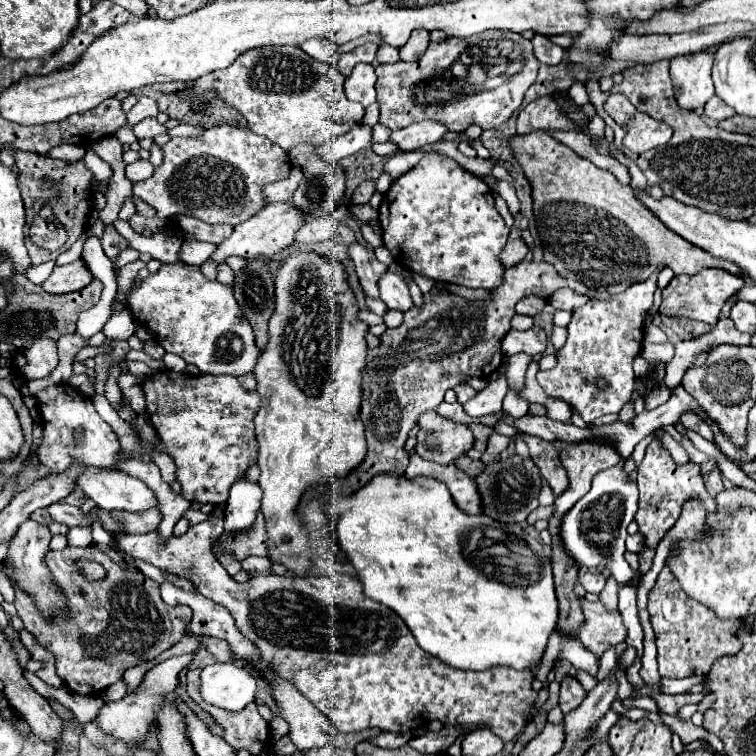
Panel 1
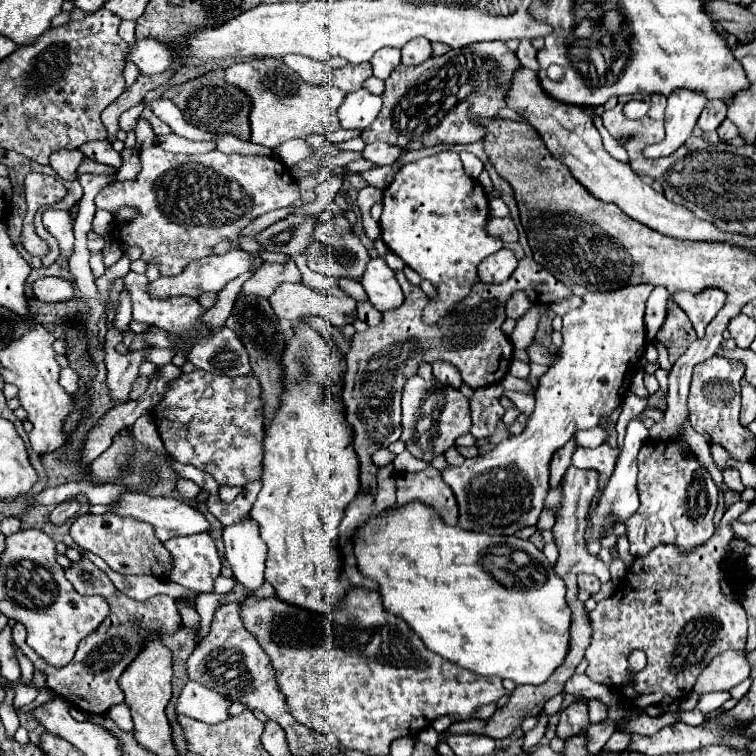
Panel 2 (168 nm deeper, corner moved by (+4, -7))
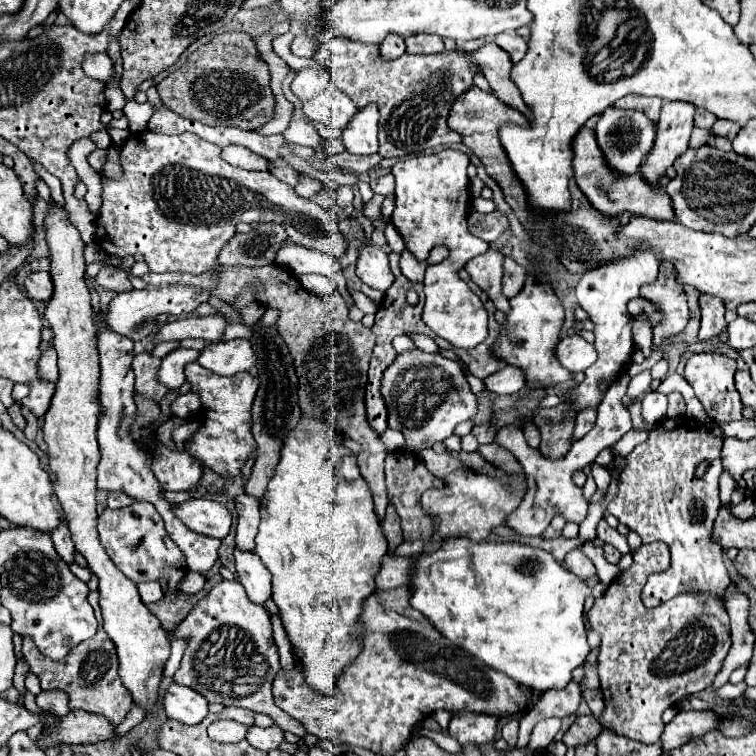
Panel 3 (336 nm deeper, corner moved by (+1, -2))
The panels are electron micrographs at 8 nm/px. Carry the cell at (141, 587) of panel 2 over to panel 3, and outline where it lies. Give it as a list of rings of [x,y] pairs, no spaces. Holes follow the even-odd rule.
[[[151,581],[151,583],[137,583],[137,589],[141,593],[141,601],[145,605],[159,601],[161,595],[163,595],[159,583],[155,583],[155,581]]]

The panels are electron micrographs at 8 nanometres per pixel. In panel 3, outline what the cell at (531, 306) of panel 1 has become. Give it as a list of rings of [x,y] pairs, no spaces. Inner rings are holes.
[[[507,255],[507,259],[505,259],[505,275],[503,275],[503,295],[507,295],[507,299],[515,297],[523,289],[525,277],[527,277],[527,269],[517,265]]]

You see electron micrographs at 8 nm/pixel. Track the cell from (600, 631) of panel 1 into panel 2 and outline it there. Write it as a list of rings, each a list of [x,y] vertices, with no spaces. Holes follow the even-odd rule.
[[[734,502],[726,508],[716,534],[710,538],[706,546],[700,546],[692,554],[682,554],[672,544],[656,546],[650,554],[644,558],[636,558],[632,566],[626,572],[626,578],[618,586],[618,590],[596,604],[596,608],[588,614],[592,624],[592,638],[590,646],[586,650],[586,660],[590,662],[586,674],[600,684],[614,686],[620,694],[624,706],[646,710],[650,706],[660,706],[664,696],[686,696],[694,684],[698,674],[710,664],[712,656],[730,650],[730,648],[744,648],[746,644],[746,612],[740,604],[730,602],[722,590],[720,590],[720,562],[726,558],[726,546],[734,538],[734,532],[730,528],[732,520],[738,520],[744,510],[748,510],[750,502]],[[634,650],[642,650],[648,656],[648,664],[636,672],[630,674],[628,668],[628,656]]]

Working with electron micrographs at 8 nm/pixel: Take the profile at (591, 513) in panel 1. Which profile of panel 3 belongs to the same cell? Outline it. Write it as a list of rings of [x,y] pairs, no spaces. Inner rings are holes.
[[[647,393],[641,401],[641,417],[645,425],[655,425],[659,419],[665,419],[667,411],[667,397],[663,393]]]

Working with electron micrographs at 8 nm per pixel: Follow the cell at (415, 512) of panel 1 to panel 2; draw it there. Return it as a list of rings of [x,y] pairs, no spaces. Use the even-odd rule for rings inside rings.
[[[410,502],[408,506],[404,508],[394,508],[390,512],[386,512],[384,516],[372,520],[370,524],[366,524],[366,528],[362,528],[358,532],[358,538],[356,538],[356,544],[354,544],[354,554],[356,554],[356,560],[358,560],[358,568],[370,576],[372,580],[376,580],[380,584],[380,594],[382,594],[382,600],[384,600],[384,608],[400,618],[404,618],[408,622],[408,626],[422,638],[422,642],[436,654],[444,656],[446,660],[452,660],[456,662],[458,666],[462,668],[470,668],[472,672],[480,674],[480,676],[498,676],[502,680],[512,680],[516,684],[532,684],[532,686],[540,686],[544,684],[552,674],[554,670],[564,662],[564,656],[568,652],[568,640],[570,640],[570,622],[572,622],[572,612],[568,608],[568,602],[566,602],[566,584],[564,580],[560,580],[552,568],[552,564],[546,560],[546,556],[528,540],[520,540],[516,536],[490,536],[490,534],[484,534],[484,532],[468,532],[468,530],[462,530],[458,526],[448,526],[440,520],[440,516],[436,516],[436,512],[420,502]],[[494,546],[510,546],[514,550],[522,550],[530,556],[530,564],[524,566],[524,568],[512,568],[512,570],[500,570],[500,568],[492,568],[492,562],[490,562],[490,548]]]

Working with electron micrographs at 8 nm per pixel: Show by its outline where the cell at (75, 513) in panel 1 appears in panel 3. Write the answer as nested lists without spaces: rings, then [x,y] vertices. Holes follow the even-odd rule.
[[[135,501],[125,509],[105,509],[97,519],[97,531],[101,545],[105,547],[107,555],[115,563],[115,567],[129,577],[133,583],[141,581],[159,581],[165,595],[177,593],[179,581],[185,577],[185,555],[167,535],[165,521],[155,509],[155,505],[147,501]]]

